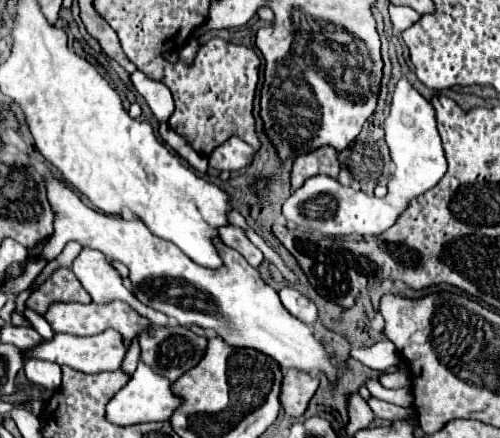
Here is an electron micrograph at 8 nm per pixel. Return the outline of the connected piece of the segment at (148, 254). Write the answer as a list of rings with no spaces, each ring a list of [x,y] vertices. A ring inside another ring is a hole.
[[[58,178],[48,180],[48,200],[56,212],[54,234],[38,258],[52,262],[62,252],[66,242],[76,240],[82,246],[100,250],[106,254],[106,258],[116,258],[122,262],[132,274],[130,280],[136,298],[142,304],[174,318],[180,326],[196,324],[208,330],[208,334],[220,336],[226,344],[264,352],[264,356],[280,364],[282,372],[290,368],[308,374],[320,372],[330,384],[338,382],[338,366],[332,362],[326,344],[282,306],[276,290],[266,284],[260,272],[252,268],[234,248],[224,244],[224,264],[216,270],[210,270],[192,262],[172,242],[148,232],[142,220],[124,220],[120,216],[98,214],[96,210],[88,208]]]

